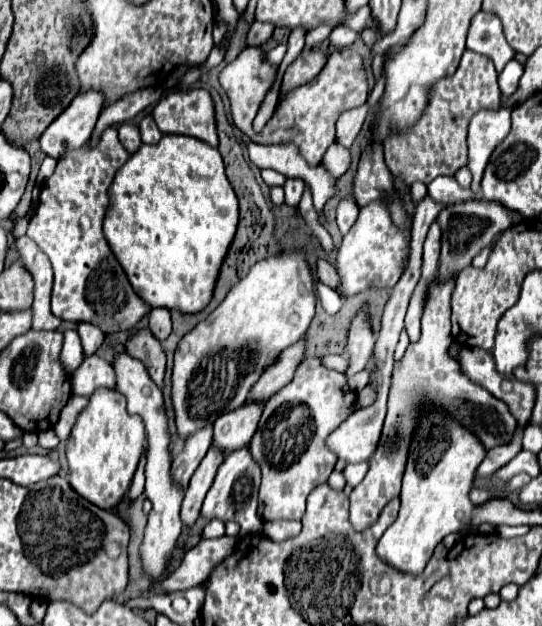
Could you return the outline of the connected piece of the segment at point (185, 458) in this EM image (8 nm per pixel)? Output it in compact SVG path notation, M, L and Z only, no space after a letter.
M213 425L211 427L203 427L197 433L193 433L193 435L189 435L185 439L183 451L173 457L173 469L171 469L173 471L173 479L179 485L185 487L189 483L191 475L195 473L195 469L201 463L201 459L209 451L211 441L213 441Z

